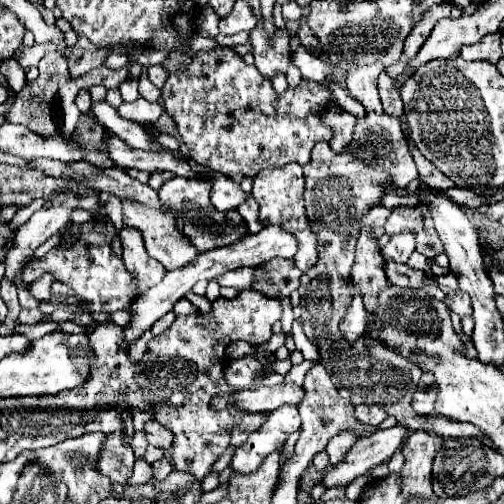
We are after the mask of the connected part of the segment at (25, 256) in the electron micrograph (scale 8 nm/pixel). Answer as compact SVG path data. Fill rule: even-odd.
M62 192L62 194L54 196L54 198L48 202L48 206L44 206L42 210L38 210L36 214L32 214L32 218L16 230L14 246L12 246L12 248L8 250L8 254L6 254L6 260L4 260L4 264L6 264L6 278L16 282L16 278L18 278L20 272L22 272L22 266L30 260L30 256L36 252L36 248L42 246L42 244L44 244L48 238L52 238L54 234L58 234L58 232L62 230L62 226L66 226L66 224L70 222L72 210L76 210L76 208L86 208L86 210L90 210L90 212L98 212L98 210L100 210L100 202L86 202L86 200L88 200L88 198L78 200L74 194Z

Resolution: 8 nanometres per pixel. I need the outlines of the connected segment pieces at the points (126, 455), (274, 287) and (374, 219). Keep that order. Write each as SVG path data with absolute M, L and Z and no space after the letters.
M122 432L106 434L106 440L102 444L102 456L98 458L98 472L112 482L126 484L126 478L132 474L134 462L134 452L122 444Z
M274 258L274 260L254 268L252 288L260 290L262 294L268 294L272 298L276 298L276 294L280 294L280 292L282 292L282 296L290 296L290 292L294 292L298 288L300 274L302 272L294 266L292 260Z
M374 206L368 210L368 214L362 218L362 222L358 224L359 230L366 226L372 226L372 228L382 228L386 224L386 218L390 216L392 208L382 208L382 206Z

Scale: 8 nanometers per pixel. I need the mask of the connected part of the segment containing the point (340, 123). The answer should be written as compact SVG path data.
M326 104L326 108L322 110L322 122L334 132L334 136L330 140L330 148L334 152L342 154L346 144L352 140L352 130L354 130L356 116L348 114L346 110L342 110L336 104Z

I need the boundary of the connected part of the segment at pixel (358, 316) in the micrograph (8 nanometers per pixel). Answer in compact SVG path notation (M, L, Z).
M358 286L352 288L352 294L354 294L352 304L348 306L344 320L340 322L340 338L346 340L350 346L354 346L358 338L362 338L362 334L366 332L366 320L368 320L368 312L362 304L362 292L358 290Z

